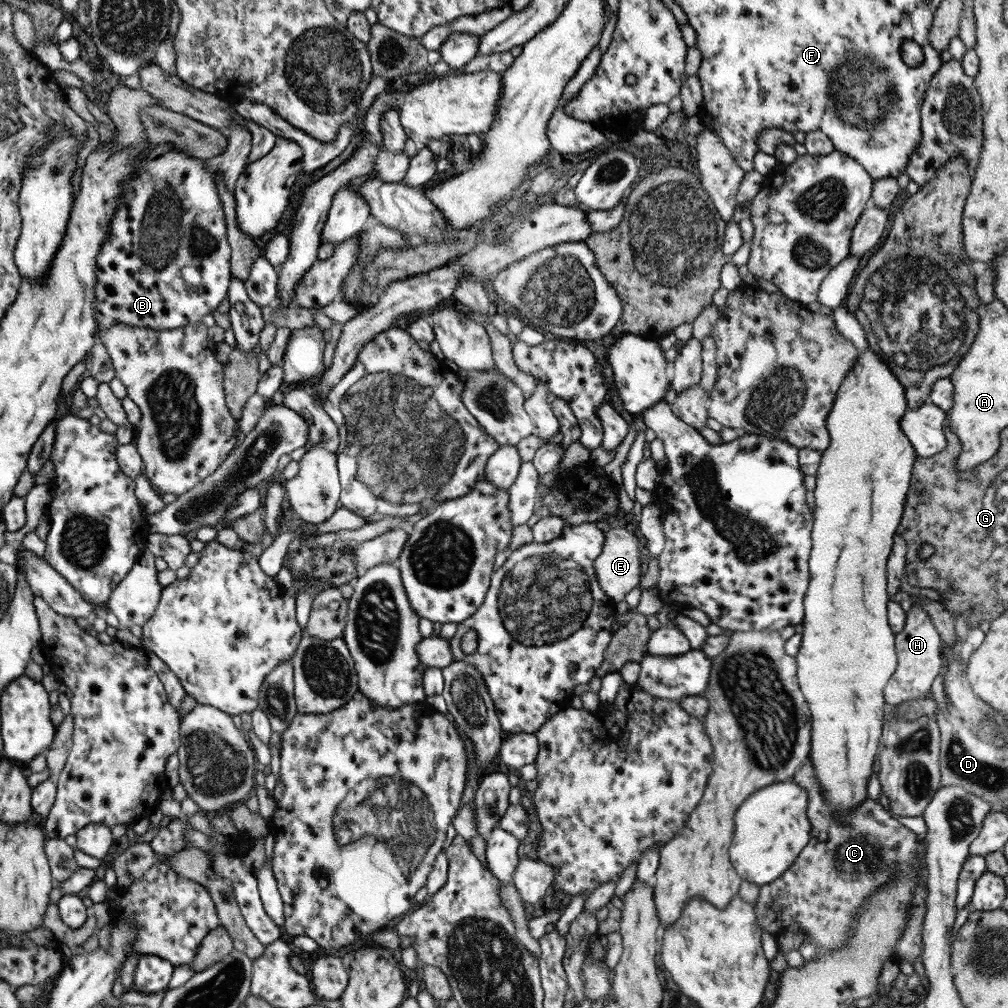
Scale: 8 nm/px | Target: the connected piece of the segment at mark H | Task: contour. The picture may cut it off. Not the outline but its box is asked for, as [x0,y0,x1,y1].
[884,606,942,707]

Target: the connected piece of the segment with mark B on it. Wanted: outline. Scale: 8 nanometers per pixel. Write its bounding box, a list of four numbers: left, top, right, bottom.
[96,141,231,332]

